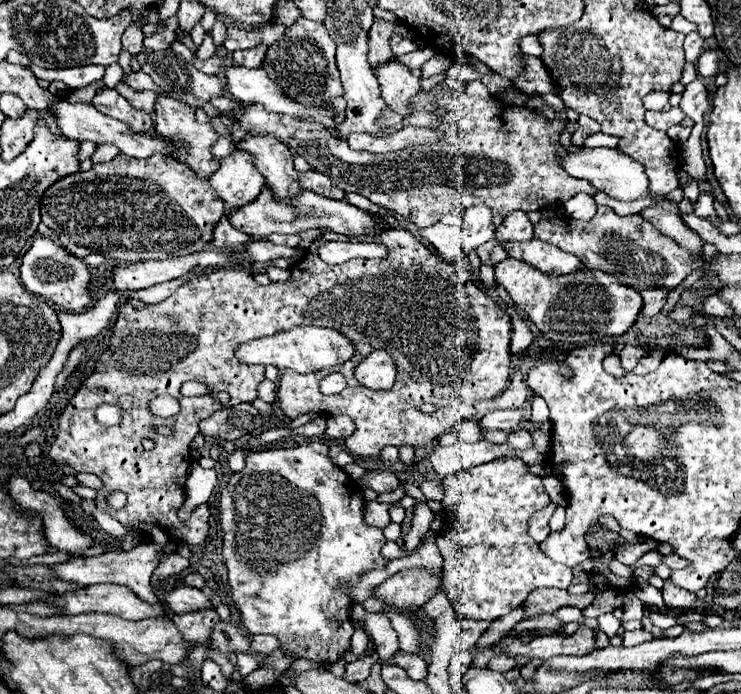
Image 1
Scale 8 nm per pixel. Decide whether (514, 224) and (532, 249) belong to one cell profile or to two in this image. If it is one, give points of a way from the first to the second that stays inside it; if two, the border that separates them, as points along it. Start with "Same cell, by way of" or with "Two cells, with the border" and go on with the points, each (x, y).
Two cells, with the border (504, 247), (508, 243), (523, 243), (527, 240), (532, 240), (534, 237)

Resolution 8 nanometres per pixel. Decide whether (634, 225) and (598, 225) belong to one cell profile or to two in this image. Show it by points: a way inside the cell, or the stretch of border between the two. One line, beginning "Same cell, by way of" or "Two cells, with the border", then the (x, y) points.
Same cell, by way of (616, 223)

